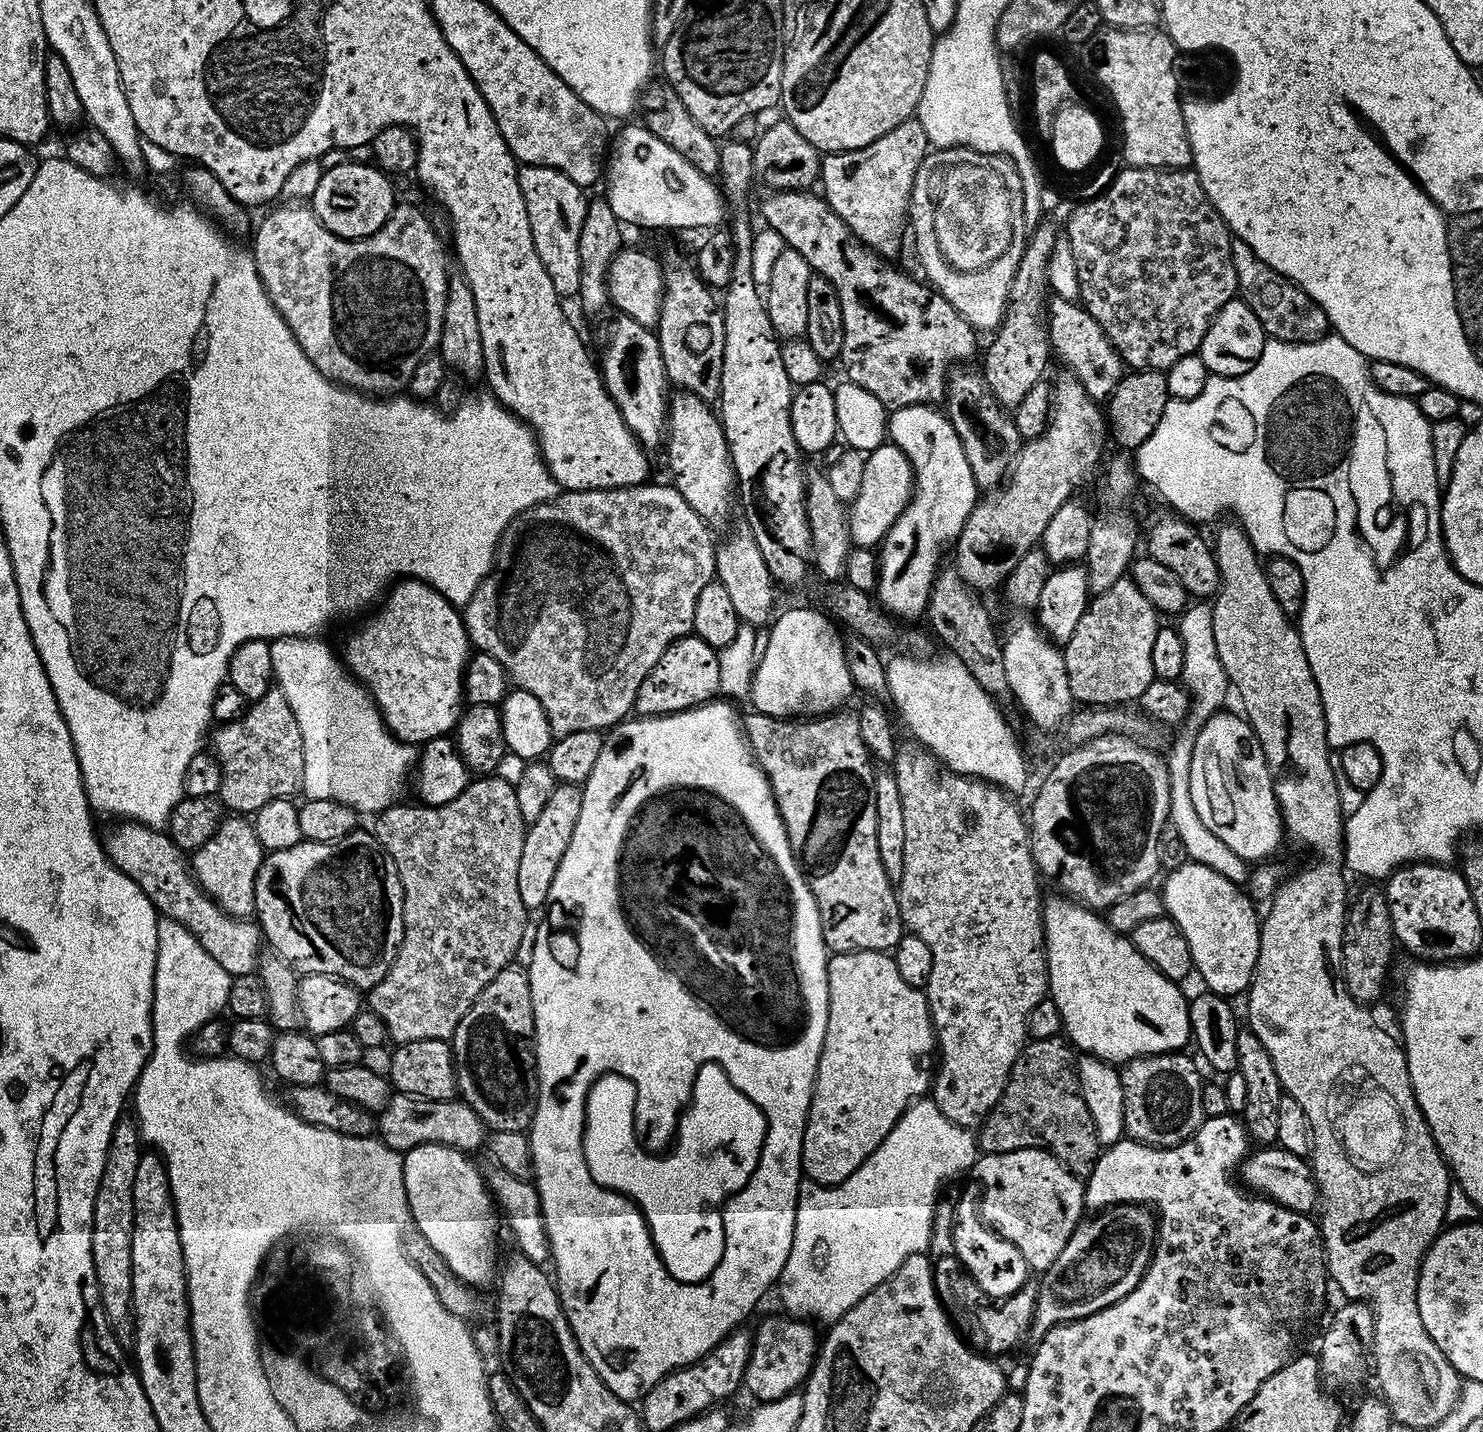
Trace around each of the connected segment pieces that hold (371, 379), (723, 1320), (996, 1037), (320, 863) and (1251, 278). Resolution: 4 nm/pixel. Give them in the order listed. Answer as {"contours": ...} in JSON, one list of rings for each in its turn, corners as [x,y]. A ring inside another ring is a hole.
{"contours":[[[[288,202],[280,207],[284,208],[274,209],[257,226],[256,241],[250,244],[250,251],[252,257],[256,259],[258,278],[266,290],[270,302],[276,307],[278,314],[282,314],[286,326],[290,326],[298,346],[302,346],[306,358],[310,358],[310,362],[314,366],[318,366],[320,373],[338,384],[343,384],[346,388],[363,392],[373,398],[387,398],[393,394],[403,393],[414,374],[414,369],[418,367],[418,362],[422,362],[427,356],[433,355],[439,349],[440,335],[442,334],[442,310],[446,308],[446,290],[448,289],[450,269],[447,268],[448,260],[444,257],[444,244],[436,237],[431,222],[414,205],[400,202],[393,208],[390,218],[386,218],[384,225],[374,234],[363,236],[357,240],[347,240],[334,235],[316,217],[311,207],[301,206],[296,202]]],[[[717,698],[717,699],[714,699],[714,700],[709,700],[709,701],[708,701],[708,703],[706,703],[706,704],[699,704],[699,705],[698,705],[698,706],[697,706],[697,708],[688,708],[688,709],[686,709],[686,710],[685,710],[685,711],[684,711],[684,712],[675,712],[675,714],[673,714],[673,716],[646,716],[646,717],[643,717],[643,718],[635,718],[635,719],[636,719],[636,720],[632,720],[632,719],[633,719],[633,718],[628,718],[628,719],[625,719],[625,720],[624,720],[624,721],[623,721],[623,722],[621,722],[621,723],[619,723],[619,724],[617,724],[617,725],[615,725],[615,727],[613,727],[613,728],[612,728],[612,729],[611,729],[611,731],[609,731],[609,732],[608,732],[608,733],[607,733],[607,735],[605,735],[605,738],[604,738],[604,749],[603,749],[603,750],[602,750],[602,754],[598,754],[598,762],[597,762],[597,763],[596,763],[596,764],[595,764],[595,766],[594,766],[594,770],[590,770],[590,778],[589,778],[589,779],[588,779],[588,780],[587,780],[587,781],[586,781],[586,782],[585,782],[585,784],[583,784],[583,786],[582,786],[582,791],[583,791],[583,794],[584,794],[584,797],[583,797],[583,798],[582,798],[582,814],[578,814],[578,826],[574,826],[574,838],[570,838],[570,846],[566,846],[566,854],[562,854],[562,862],[561,862],[561,863],[560,863],[560,865],[559,865],[559,866],[558,866],[558,874],[554,874],[554,882],[550,882],[550,894],[549,894],[549,895],[548,895],[548,902],[547,902],[547,905],[546,905],[546,907],[545,907],[545,908],[544,908],[544,909],[543,909],[543,912],[542,912],[542,915],[544,915],[544,921],[542,921],[542,922],[541,922],[541,921],[539,921],[539,923],[537,923],[537,924],[536,924],[536,941],[535,941],[535,942],[534,942],[534,954],[533,954],[533,955],[532,955],[532,960],[531,960],[531,961],[530,961],[530,963],[528,963],[528,964],[527,964],[527,965],[526,965],[526,967],[527,967],[527,969],[528,969],[528,977],[529,977],[529,978],[530,978],[530,994],[531,994],[531,995],[532,995],[532,1005],[533,1005],[533,1006],[534,1006],[534,1026],[535,1026],[535,1027],[536,1027],[536,1039],[535,1039],[535,1041],[534,1041],[534,1047],[535,1047],[535,1049],[536,1049],[536,1077],[537,1077],[537,1078],[538,1078],[538,1094],[537,1094],[537,1095],[536,1095],[536,1113],[535,1113],[535,1114],[534,1114],[534,1118],[533,1118],[533,1119],[532,1119],[532,1126],[531,1126],[531,1128],[529,1128],[529,1129],[528,1129],[528,1131],[527,1131],[527,1133],[526,1133],[526,1135],[527,1135],[527,1137],[528,1137],[528,1142],[529,1142],[529,1149],[530,1149],[530,1150],[531,1150],[531,1151],[532,1151],[532,1166],[533,1166],[533,1172],[532,1172],[532,1175],[533,1175],[533,1177],[534,1177],[534,1183],[535,1183],[535,1185],[536,1185],[536,1193],[538,1193],[538,1194],[539,1194],[539,1195],[540,1195],[540,1211],[541,1211],[541,1212],[543,1212],[543,1213],[544,1213],[544,1229],[545,1229],[545,1230],[546,1230],[546,1234],[547,1234],[547,1235],[548,1235],[548,1250],[549,1250],[549,1253],[550,1253],[550,1264],[551,1264],[551,1267],[553,1267],[553,1266],[554,1266],[554,1267],[556,1267],[556,1272],[555,1272],[555,1271],[554,1271],[554,1280],[555,1280],[555,1286],[556,1286],[556,1292],[557,1292],[557,1293],[558,1293],[558,1295],[559,1295],[559,1296],[560,1296],[560,1304],[561,1304],[561,1306],[563,1306],[563,1307],[564,1307],[564,1313],[565,1313],[565,1314],[566,1314],[566,1318],[567,1318],[567,1319],[568,1319],[568,1325],[569,1325],[569,1326],[570,1326],[570,1330],[571,1330],[571,1331],[572,1331],[572,1333],[573,1333],[573,1334],[574,1334],[574,1338],[575,1338],[575,1339],[576,1339],[576,1341],[577,1341],[577,1342],[578,1342],[578,1346],[579,1346],[579,1347],[580,1347],[580,1349],[581,1349],[581,1350],[582,1350],[582,1354],[583,1354],[583,1355],[584,1355],[584,1357],[585,1357],[585,1358],[586,1358],[586,1359],[587,1359],[587,1360],[588,1360],[588,1361],[589,1361],[589,1362],[590,1362],[590,1366],[594,1366],[594,1370],[595,1370],[595,1371],[596,1371],[596,1373],[597,1373],[597,1374],[599,1374],[599,1376],[600,1376],[600,1377],[601,1377],[601,1378],[602,1378],[602,1382],[606,1382],[606,1386],[607,1386],[607,1387],[608,1387],[608,1388],[609,1388],[609,1389],[610,1389],[610,1390],[614,1390],[614,1394],[615,1394],[615,1395],[616,1395],[616,1396],[617,1396],[617,1397],[618,1397],[618,1398],[622,1398],[622,1399],[623,1399],[623,1400],[626,1400],[626,1401],[629,1401],[629,1402],[636,1402],[636,1401],[639,1401],[639,1400],[640,1400],[640,1399],[641,1399],[641,1398],[643,1398],[643,1397],[645,1397],[645,1396],[647,1396],[647,1395],[648,1395],[648,1393],[649,1393],[649,1392],[651,1392],[651,1391],[652,1391],[652,1388],[653,1388],[653,1387],[654,1387],[654,1385],[655,1385],[655,1384],[656,1384],[656,1383],[658,1383],[658,1381],[659,1381],[659,1380],[660,1380],[660,1379],[662,1379],[662,1377],[663,1377],[663,1376],[665,1376],[665,1374],[666,1374],[666,1373],[667,1373],[667,1372],[673,1372],[673,1371],[674,1371],[674,1370],[675,1370],[675,1369],[676,1369],[676,1368],[685,1368],[685,1367],[686,1367],[686,1365],[688,1365],[688,1364],[692,1364],[692,1363],[694,1363],[694,1361],[695,1361],[695,1360],[696,1360],[696,1359],[698,1359],[698,1358],[699,1358],[699,1357],[700,1357],[700,1356],[704,1356],[704,1355],[705,1355],[705,1354],[707,1354],[707,1352],[709,1352],[709,1351],[710,1351],[710,1349],[712,1349],[712,1348],[713,1348],[713,1347],[714,1347],[714,1346],[718,1346],[718,1345],[719,1345],[719,1344],[720,1344],[720,1343],[721,1343],[721,1342],[722,1342],[722,1341],[723,1341],[723,1340],[725,1340],[725,1338],[726,1338],[726,1337],[728,1337],[728,1336],[729,1336],[729,1334],[730,1334],[730,1333],[732,1333],[732,1331],[733,1331],[733,1330],[734,1330],[734,1329],[735,1329],[735,1328],[738,1328],[738,1327],[741,1327],[741,1325],[743,1325],[743,1324],[744,1324],[744,1323],[745,1323],[745,1321],[744,1321],[744,1319],[746,1319],[746,1318],[747,1318],[747,1316],[748,1316],[748,1315],[750,1315],[750,1314],[751,1314],[751,1312],[752,1312],[752,1311],[754,1311],[754,1310],[755,1310],[755,1308],[756,1308],[756,1303],[758,1303],[758,1302],[759,1302],[759,1300],[760,1300],[760,1299],[762,1299],[762,1298],[763,1298],[763,1296],[764,1296],[764,1295],[766,1295],[766,1294],[767,1294],[767,1292],[768,1292],[768,1291],[770,1291],[770,1290],[771,1290],[771,1288],[772,1288],[772,1291],[773,1291],[773,1288],[774,1288],[774,1285],[775,1285],[775,1284],[776,1284],[776,1283],[777,1283],[777,1281],[779,1281],[779,1278],[780,1278],[780,1275],[781,1275],[781,1274],[782,1274],[782,1266],[786,1266],[786,1258],[787,1258],[787,1257],[788,1257],[788,1255],[789,1255],[789,1254],[790,1254],[790,1246],[791,1246],[791,1245],[792,1245],[792,1243],[793,1243],[793,1242],[794,1242],[794,1226],[795,1226],[795,1225],[796,1225],[796,1201],[797,1201],[797,1200],[799,1200],[799,1198],[800,1198],[800,1182],[801,1182],[801,1179],[802,1179],[802,1169],[801,1169],[801,1167],[800,1167],[800,1155],[801,1155],[801,1154],[802,1154],[802,1138],[803,1138],[803,1137],[804,1137],[804,1127],[805,1127],[805,1126],[806,1126],[806,1118],[807,1118],[807,1117],[808,1117],[808,1107],[809,1107],[809,1106],[810,1106],[810,1102],[811,1102],[811,1101],[812,1101],[812,1087],[813,1087],[813,1086],[814,1086],[814,1082],[815,1082],[815,1081],[816,1081],[816,1067],[817,1067],[817,1066],[818,1066],[818,1058],[819,1058],[819,1057],[820,1057],[820,1051],[821,1051],[821,1050],[823,1050],[823,1049],[824,1049],[824,1039],[825,1039],[825,1038],[826,1038],[826,1022],[827,1022],[827,1021],[828,1021],[828,957],[829,957],[829,955],[830,955],[830,953],[829,953],[829,951],[828,951],[828,947],[827,947],[827,946],[825,946],[825,944],[824,944],[824,935],[823,935],[823,934],[822,934],[822,926],[821,926],[821,925],[820,925],[820,915],[819,915],[819,914],[818,914],[818,906],[817,906],[817,905],[816,905],[816,903],[815,903],[815,902],[814,902],[814,894],[813,894],[813,893],[812,893],[812,891],[811,891],[811,890],[810,890],[810,886],[809,886],[809,885],[808,885],[808,883],[806,883],[806,882],[805,882],[805,880],[803,880],[803,878],[800,878],[800,879],[797,879],[797,884],[796,884],[796,888],[791,888],[791,886],[790,886],[790,885],[788,885],[788,879],[790,879],[790,878],[791,878],[791,876],[792,876],[792,875],[794,875],[794,874],[795,874],[795,875],[797,875],[797,872],[798,872],[798,863],[797,863],[797,860],[796,860],[796,856],[795,856],[795,854],[793,854],[793,852],[792,852],[792,847],[791,847],[791,846],[790,846],[790,842],[789,842],[789,841],[788,841],[788,835],[787,835],[787,834],[786,834],[786,826],[785,826],[785,825],[784,825],[784,823],[783,823],[783,822],[782,822],[782,818],[781,818],[781,817],[780,817],[780,811],[779,811],[779,810],[778,810],[778,806],[777,806],[777,805],[776,805],[776,799],[775,799],[775,798],[774,798],[774,797],[773,797],[773,796],[772,796],[772,789],[771,789],[771,787],[770,787],[770,785],[769,785],[769,783],[768,783],[768,781],[767,781],[767,780],[765,780],[765,778],[764,778],[764,772],[763,772],[763,770],[761,770],[761,769],[760,769],[760,765],[759,765],[759,764],[757,764],[757,763],[756,763],[756,757],[755,757],[755,756],[753,756],[753,755],[752,755],[752,749],[751,749],[751,748],[749,748],[749,746],[748,746],[748,742],[747,742],[747,740],[745,740],[745,738],[744,738],[744,734],[743,734],[743,731],[742,731],[742,724],[741,724],[741,721],[740,721],[740,720],[739,720],[739,719],[738,719],[738,716],[737,716],[737,720],[736,720],[736,712],[735,712],[735,710],[734,710],[734,709],[732,709],[732,708],[731,708],[731,706],[733,706],[733,705],[732,705],[732,704],[731,704],[731,703],[729,703],[729,701],[728,701],[728,700],[727,700],[727,699],[724,699],[724,698]]],[[[915,743],[897,747],[896,759],[894,761],[894,771],[896,781],[898,782],[898,790],[902,794],[902,811],[904,820],[906,821],[906,851],[902,858],[904,865],[902,866],[902,878],[898,881],[898,899],[900,902],[900,921],[903,922],[905,929],[911,935],[922,938],[922,942],[926,942],[926,946],[930,946],[930,954],[932,955],[932,969],[930,970],[930,978],[928,979],[928,987],[926,995],[928,997],[928,1013],[932,1016],[932,1030],[935,1039],[938,1041],[938,1052],[940,1048],[940,1069],[934,1072],[934,1083],[930,1088],[931,1099],[936,1101],[937,1106],[942,1110],[942,1114],[946,1114],[946,1118],[950,1118],[950,1122],[972,1126],[977,1123],[978,1118],[983,1117],[991,1108],[996,1105],[998,1098],[1002,1094],[1002,1090],[1008,1081],[1008,1072],[1012,1068],[1012,1063],[1020,1057],[1023,1052],[1026,1041],[1028,1040],[1028,1019],[1030,1018],[1030,1010],[1034,1010],[1034,1006],[1038,1006],[1038,1002],[1042,1002],[1049,995],[1048,990],[1048,956],[1044,952],[1044,909],[1042,907],[1042,899],[1040,900],[1040,883],[1041,877],[1038,875],[1036,860],[1032,856],[1032,837],[1030,835],[1030,824],[1020,813],[1020,808],[1015,804],[1013,797],[1004,789],[996,787],[994,784],[988,783],[986,780],[978,780],[967,776],[957,776],[954,772],[945,770],[939,759],[933,756],[931,752],[923,747],[917,746]]],[[[357,830],[338,842],[310,842],[309,840],[301,839],[299,844],[289,848],[268,852],[264,861],[260,863],[260,869],[256,875],[254,898],[256,899],[255,919],[260,925],[267,947],[269,944],[272,947],[269,949],[275,955],[280,956],[286,963],[292,965],[297,973],[337,976],[338,979],[346,981],[357,990],[373,988],[388,973],[388,968],[394,962],[404,937],[404,887],[398,878],[398,870],[394,866],[394,862],[384,853],[383,846],[377,842],[375,835],[371,831],[363,832],[363,830]]],[[[1238,239],[1232,241],[1232,261],[1236,275],[1236,287],[1239,299],[1254,312],[1258,318],[1265,337],[1281,340],[1287,344],[1309,344],[1318,342],[1323,336],[1329,335],[1330,325],[1326,318],[1326,310],[1306,294],[1293,280],[1286,279],[1278,270],[1266,266],[1246,242]]]]}

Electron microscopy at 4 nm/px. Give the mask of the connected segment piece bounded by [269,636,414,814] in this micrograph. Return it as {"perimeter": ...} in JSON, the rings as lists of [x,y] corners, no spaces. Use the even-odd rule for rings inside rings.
{"perimeter":[[[283,636],[269,643],[270,662],[272,663],[272,675],[274,677],[275,687],[282,690],[282,694],[286,694],[286,702],[290,702],[290,710],[294,710],[294,718],[298,718],[298,730],[302,730],[302,746],[304,747],[304,783],[302,792],[307,799],[314,798],[330,798],[337,800],[343,804],[348,804],[356,809],[357,813],[372,812],[371,814],[379,814],[393,803],[392,800],[400,792],[400,787],[404,784],[404,779],[409,779],[410,769],[414,764],[414,748],[411,744],[405,744],[388,731],[388,727],[384,725],[384,721],[380,718],[380,712],[376,708],[376,703],[368,695],[367,688],[361,686],[346,671],[345,665],[341,663],[332,653],[332,648],[328,644],[323,644],[320,638],[310,636]]]}

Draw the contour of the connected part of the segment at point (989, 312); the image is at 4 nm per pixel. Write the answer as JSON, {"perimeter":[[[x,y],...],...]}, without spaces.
{"perimeter":[[[932,148],[920,163],[920,172],[918,183],[912,193],[912,200],[908,203],[906,216],[910,224],[910,232],[916,235],[916,240],[920,243],[920,248],[924,253],[921,254],[920,260],[924,263],[923,275],[926,277],[927,283],[935,288],[946,298],[946,302],[950,302],[950,306],[954,306],[954,310],[958,310],[958,314],[962,314],[962,318],[966,318],[966,322],[970,322],[970,326],[975,328],[977,333],[991,333],[999,328],[1004,320],[1004,308],[1008,305],[1008,291],[1012,285],[1014,274],[1018,270],[1018,262],[1024,253],[1025,237],[1020,235],[1015,239],[1015,245],[1011,251],[1007,252],[1004,259],[998,264],[992,264],[992,268],[983,272],[981,275],[959,276],[957,271],[945,267],[941,261],[941,256],[936,252],[934,241],[932,241],[932,204],[928,202],[928,182],[930,182],[931,169],[941,167],[942,162],[969,160],[974,153],[970,148]]]}

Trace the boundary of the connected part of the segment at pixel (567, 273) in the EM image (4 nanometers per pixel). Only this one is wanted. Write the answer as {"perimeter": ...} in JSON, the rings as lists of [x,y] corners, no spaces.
{"perimeter":[[[525,164],[516,173],[522,198],[526,202],[526,218],[530,218],[530,234],[534,234],[534,250],[550,274],[550,283],[562,298],[575,297],[580,291],[582,270],[578,266],[578,234],[582,234],[582,218],[586,218],[589,197],[566,174],[556,168]]]}

